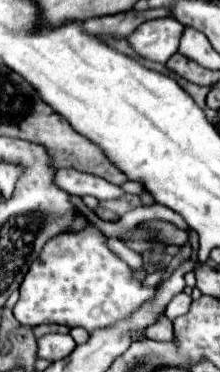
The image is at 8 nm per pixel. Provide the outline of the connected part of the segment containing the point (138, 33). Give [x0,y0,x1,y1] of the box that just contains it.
[128,16,184,64]

